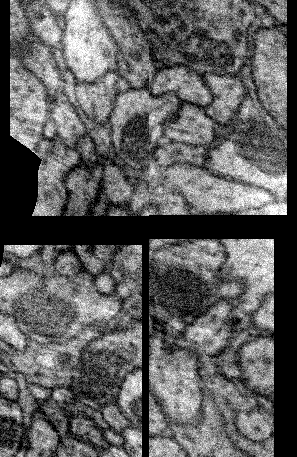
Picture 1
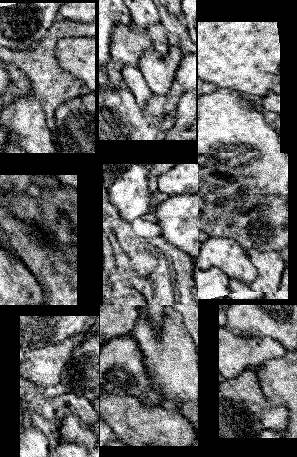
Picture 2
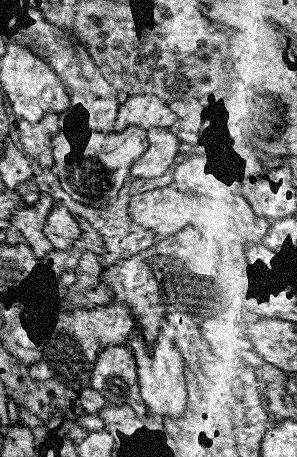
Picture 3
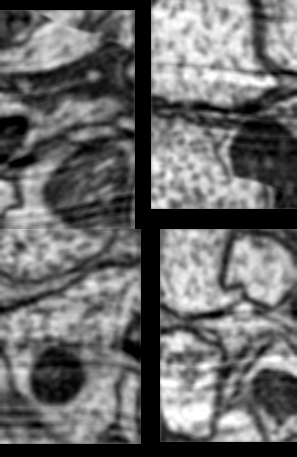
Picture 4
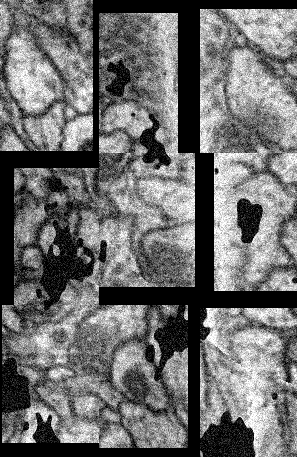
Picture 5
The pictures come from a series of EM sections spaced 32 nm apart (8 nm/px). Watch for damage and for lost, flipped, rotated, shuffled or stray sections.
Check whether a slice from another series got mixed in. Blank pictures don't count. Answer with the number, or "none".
4

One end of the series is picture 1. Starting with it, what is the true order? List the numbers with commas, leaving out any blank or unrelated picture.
1, 5, 2, 3

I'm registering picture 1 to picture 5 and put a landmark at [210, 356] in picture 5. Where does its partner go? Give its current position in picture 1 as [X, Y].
[206, 368]

